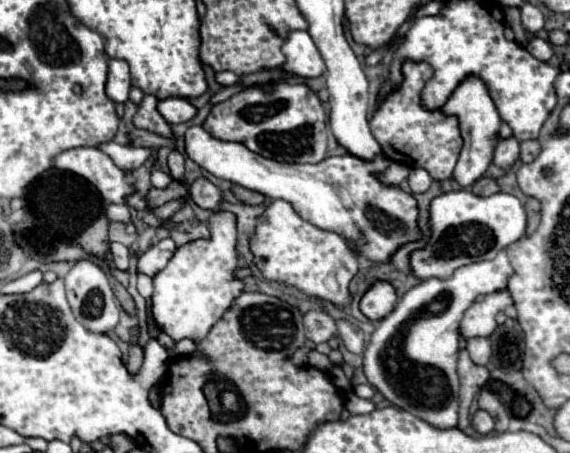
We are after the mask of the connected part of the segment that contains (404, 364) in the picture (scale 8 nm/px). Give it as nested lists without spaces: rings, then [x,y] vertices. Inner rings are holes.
[[[500,250],[500,254],[490,262],[476,262],[462,266],[454,272],[450,280],[424,280],[412,290],[408,290],[400,302],[396,304],[394,312],[386,316],[378,328],[374,330],[366,350],[364,350],[364,374],[368,382],[394,406],[426,420],[428,424],[446,430],[456,428],[458,424],[458,408],[460,408],[460,376],[458,376],[458,326],[462,322],[464,312],[468,306],[476,302],[482,294],[492,294],[506,288],[508,278],[512,276],[512,266],[508,262],[508,252]]]

